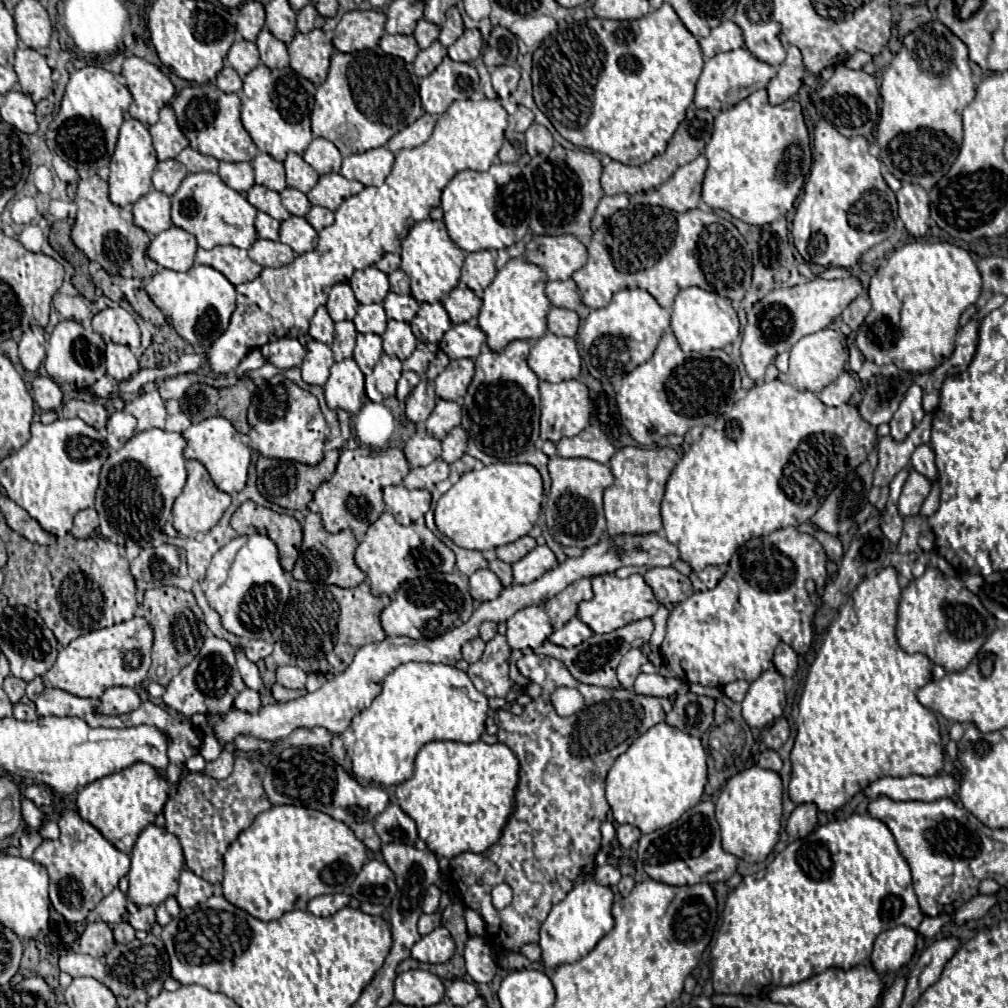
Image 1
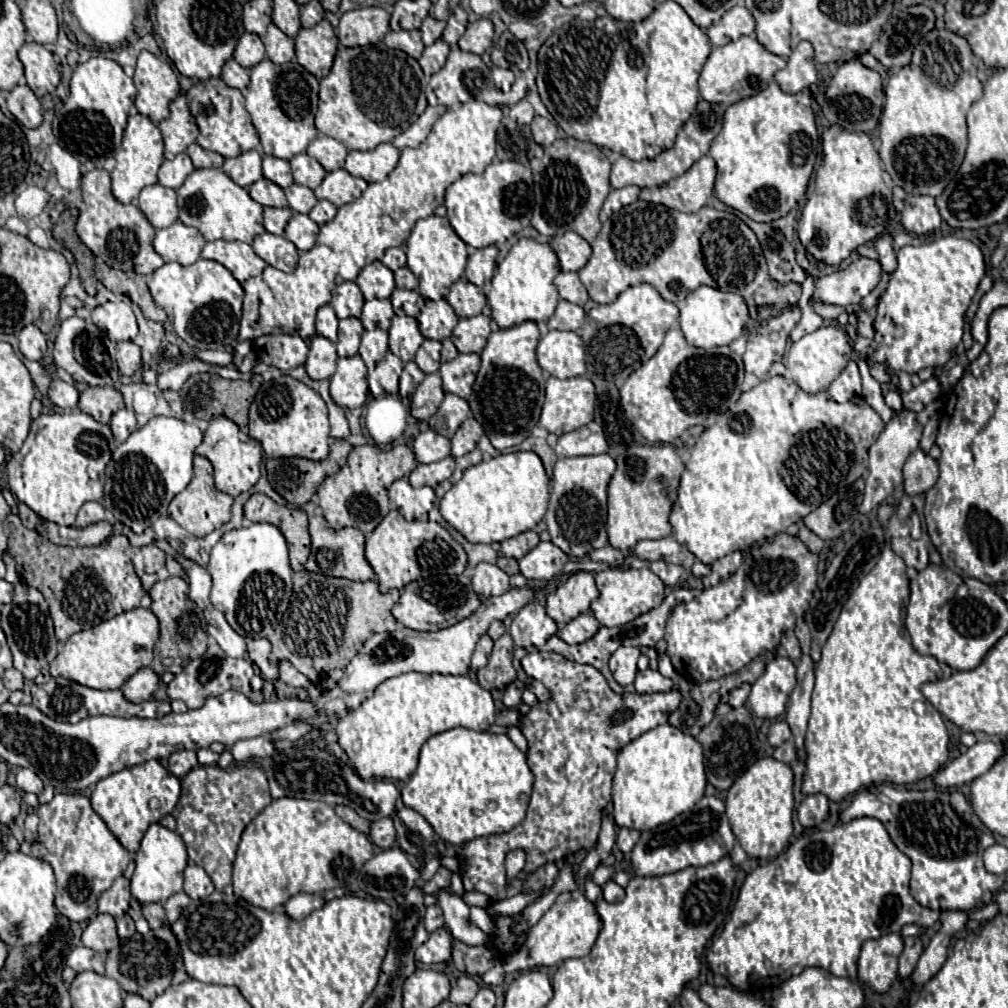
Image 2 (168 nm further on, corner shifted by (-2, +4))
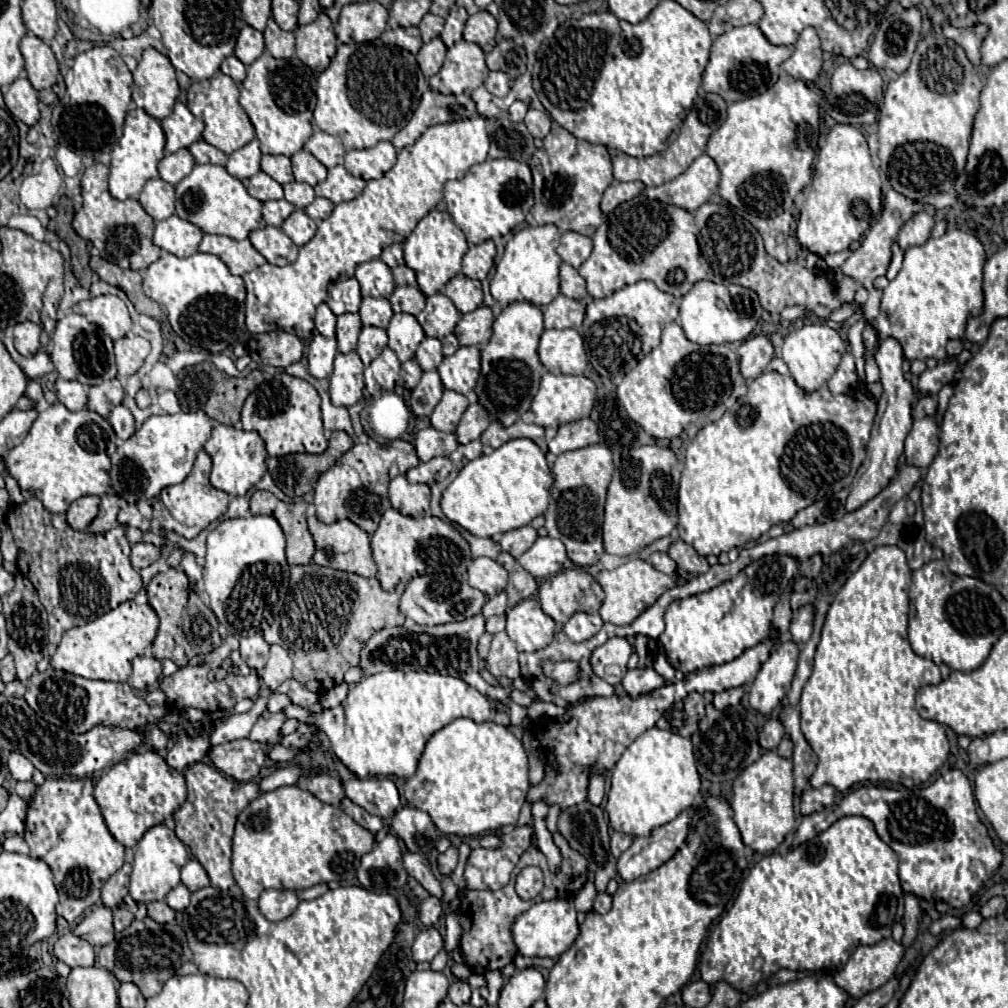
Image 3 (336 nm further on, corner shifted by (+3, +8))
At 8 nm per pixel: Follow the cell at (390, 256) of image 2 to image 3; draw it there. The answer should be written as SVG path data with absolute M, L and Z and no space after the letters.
M391 244L383 250L381 254L381 260L389 266L389 268L395 268L399 264L403 264L403 246L401 244Z

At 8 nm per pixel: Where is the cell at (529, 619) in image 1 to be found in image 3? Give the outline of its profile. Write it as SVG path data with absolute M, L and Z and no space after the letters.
M527 598L507 612L507 634L517 644L517 650L535 652L549 646L555 634L555 622L541 610L537 600Z

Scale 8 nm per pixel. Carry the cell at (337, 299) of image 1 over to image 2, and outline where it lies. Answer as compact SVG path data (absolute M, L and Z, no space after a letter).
M342 282L332 290L332 300L330 306L334 308L338 318L348 318L348 316L360 316L364 298L360 288L354 282Z

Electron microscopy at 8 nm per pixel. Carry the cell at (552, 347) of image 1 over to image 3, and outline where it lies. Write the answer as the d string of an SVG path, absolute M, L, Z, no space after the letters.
M571 328L545 330L539 342L539 358L551 374L583 374L587 368L583 338Z

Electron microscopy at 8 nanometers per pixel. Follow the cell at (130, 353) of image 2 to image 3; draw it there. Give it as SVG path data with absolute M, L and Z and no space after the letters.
M125 336L115 342L115 360L119 376L133 376L145 362L151 346L141 336Z

